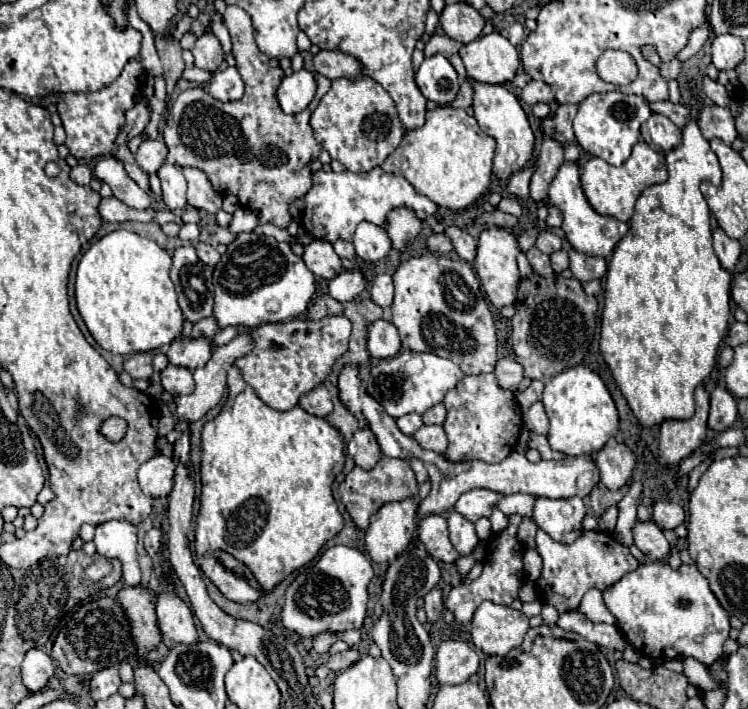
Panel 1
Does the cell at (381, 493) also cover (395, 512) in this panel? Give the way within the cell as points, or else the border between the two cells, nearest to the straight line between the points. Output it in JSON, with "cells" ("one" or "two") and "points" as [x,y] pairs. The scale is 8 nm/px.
{"cells":"two","points":[[363,532],[369,527],[371,516],[382,505],[401,501],[408,497],[418,499]]}

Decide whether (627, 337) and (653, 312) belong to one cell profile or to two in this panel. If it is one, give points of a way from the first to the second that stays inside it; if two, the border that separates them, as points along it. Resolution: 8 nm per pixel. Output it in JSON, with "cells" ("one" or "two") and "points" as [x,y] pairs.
{"cells":"one","points":[[636,320]]}

